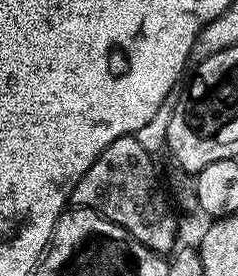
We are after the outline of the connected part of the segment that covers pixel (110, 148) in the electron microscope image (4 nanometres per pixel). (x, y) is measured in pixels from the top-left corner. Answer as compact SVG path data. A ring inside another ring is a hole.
M124 135L111 141L111 145L107 145L107 149L103 149L103 153L95 161L95 165L91 165L91 169L87 169L87 173L83 173L79 185L75 185L72 202L78 207L97 211L103 218L110 219L115 225L127 229L127 233L131 233L131 237L135 237L135 241L147 245L147 249L158 253L169 253L179 243L177 215L173 212L173 207L169 204L169 199L165 196L160 181L157 180L157 167L153 161L155 161L154 156L147 149L143 149L134 136Z

